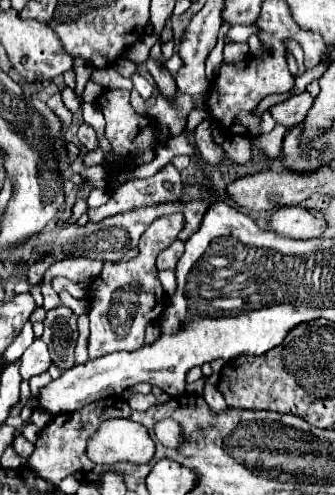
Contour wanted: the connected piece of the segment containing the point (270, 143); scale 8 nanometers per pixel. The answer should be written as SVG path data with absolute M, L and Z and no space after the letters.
M275 125L275 129L271 133L261 135L261 149L267 151L271 159L281 155L281 141L285 137L285 131L287 131L285 125Z

